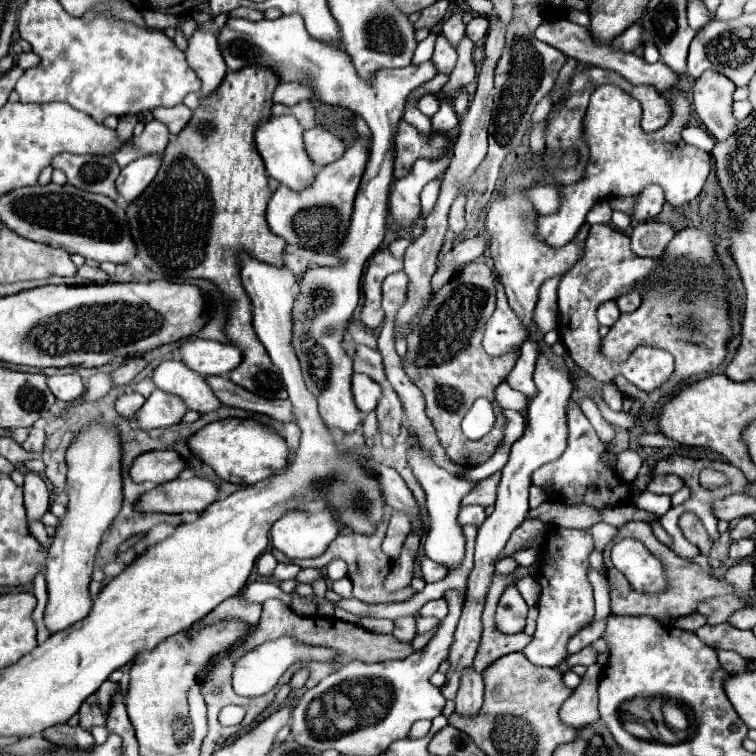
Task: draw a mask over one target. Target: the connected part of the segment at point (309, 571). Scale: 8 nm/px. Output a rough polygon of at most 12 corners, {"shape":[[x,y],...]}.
{"shape":[[318,568],[302,570],[296,580],[304,584],[314,584],[322,578]]}

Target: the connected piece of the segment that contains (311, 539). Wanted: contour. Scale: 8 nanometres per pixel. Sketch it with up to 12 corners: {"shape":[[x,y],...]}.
{"shape":[[332,510],[286,512],[270,530],[276,550],[316,558],[338,536]]}

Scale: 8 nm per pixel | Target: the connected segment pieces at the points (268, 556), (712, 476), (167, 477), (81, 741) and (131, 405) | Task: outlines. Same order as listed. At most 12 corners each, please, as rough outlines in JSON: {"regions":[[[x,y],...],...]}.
{"regions":[[[272,552],[258,558],[256,570],[260,576],[272,576],[276,558]],[[703,469],[699,474],[701,486],[714,490],[727,484],[721,472]],[[174,450],[138,456],[134,482],[164,484],[188,470]],[[56,724],[42,732],[54,744],[88,750],[94,738],[80,726]],[[126,392],[118,398],[116,410],[130,418],[144,404],[138,392]]]}

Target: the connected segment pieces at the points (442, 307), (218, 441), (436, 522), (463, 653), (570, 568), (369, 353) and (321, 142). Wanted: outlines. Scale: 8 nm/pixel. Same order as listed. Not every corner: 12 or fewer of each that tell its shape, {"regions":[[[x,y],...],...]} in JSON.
{"regions":[[[466,264],[408,336],[406,376],[448,458],[464,468],[495,452],[460,422],[492,402],[514,366],[482,348],[498,278]],[[226,418],[188,440],[222,480],[244,486],[288,464],[270,426]],[[414,437],[408,464],[426,492],[426,556],[450,570],[464,560],[462,498],[476,482],[436,466]],[[540,354],[530,426],[478,528],[442,696],[472,666],[494,566],[528,512],[532,472],[566,448],[572,384]],[[552,526],[538,628],[522,652],[556,666],[594,620],[588,530]],[[356,346],[354,370],[386,380],[380,352]],[[320,126],[304,132],[308,156],[318,166],[346,150],[338,136]]]}

